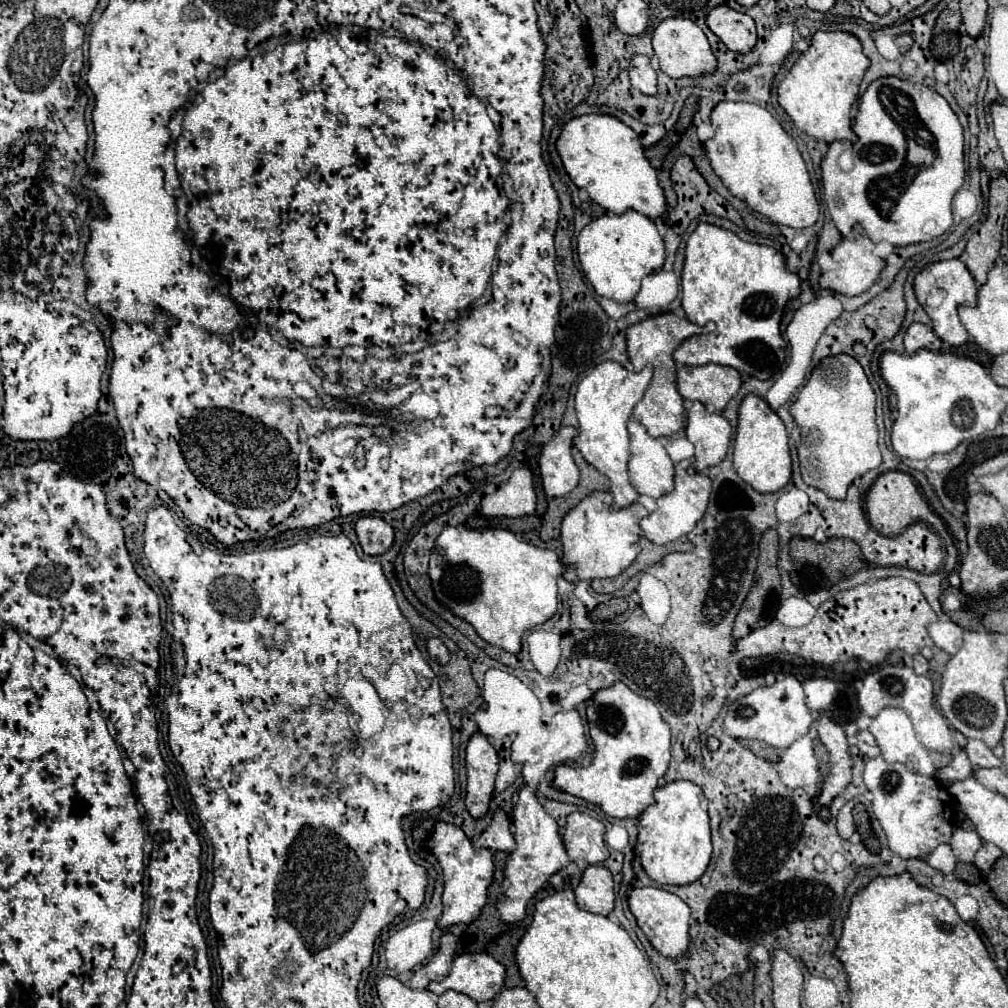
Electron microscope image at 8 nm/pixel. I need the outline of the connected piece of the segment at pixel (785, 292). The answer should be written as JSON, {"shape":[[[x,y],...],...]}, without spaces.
{"shape":[[[701,222],[687,240],[681,278],[687,318],[697,326],[715,322],[717,330],[687,338],[675,350],[675,362],[685,366],[713,362],[759,380],[769,380],[783,368],[787,344],[779,324],[787,302],[801,292],[799,276],[787,270],[783,252],[771,246],[743,242],[731,230]]]}

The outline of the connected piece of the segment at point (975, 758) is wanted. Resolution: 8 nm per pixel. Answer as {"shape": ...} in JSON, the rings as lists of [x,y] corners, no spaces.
{"shape":[[[969,740],[967,742],[967,756],[979,768],[1001,768],[1001,760],[981,740]]]}

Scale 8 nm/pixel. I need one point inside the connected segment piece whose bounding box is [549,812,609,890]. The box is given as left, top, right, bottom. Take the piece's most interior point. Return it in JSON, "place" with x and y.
{"place":[583,836]}

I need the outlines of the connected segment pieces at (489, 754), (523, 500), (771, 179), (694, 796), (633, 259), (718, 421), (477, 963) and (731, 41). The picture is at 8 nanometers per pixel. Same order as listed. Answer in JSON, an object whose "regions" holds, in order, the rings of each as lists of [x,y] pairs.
{"regions":[[[[475,732],[467,744],[467,810],[473,818],[481,818],[489,810],[499,770],[499,756],[483,732]]],[[[519,468],[513,476],[497,488],[497,492],[481,500],[481,514],[487,518],[519,518],[529,516],[536,509],[536,491],[529,468]]],[[[719,102],[713,108],[711,124],[715,138],[705,142],[705,152],[713,172],[727,190],[743,200],[751,210],[767,216],[773,224],[791,228],[811,228],[819,218],[819,202],[793,138],[781,124],[757,104]]],[[[687,780],[657,788],[655,804],[639,816],[639,838],[635,846],[647,876],[661,886],[683,886],[697,882],[711,860],[711,828],[707,798],[703,790]]],[[[627,210],[625,214],[605,214],[589,222],[577,238],[577,256],[583,268],[583,274],[603,298],[627,304],[633,302],[635,294],[641,288],[641,280],[647,274],[653,274],[663,268],[665,246],[659,236],[655,222],[647,216]]],[[[701,402],[687,410],[687,438],[695,444],[695,470],[717,466],[731,444],[731,424],[721,414],[711,414]]],[[[461,954],[445,980],[431,982],[429,990],[443,994],[447,990],[463,992],[475,1002],[493,1000],[503,990],[505,966],[489,954]]],[[[717,6],[707,16],[707,26],[721,38],[721,42],[739,54],[753,50],[757,42],[755,22],[749,14],[741,14],[729,6]]]]}

